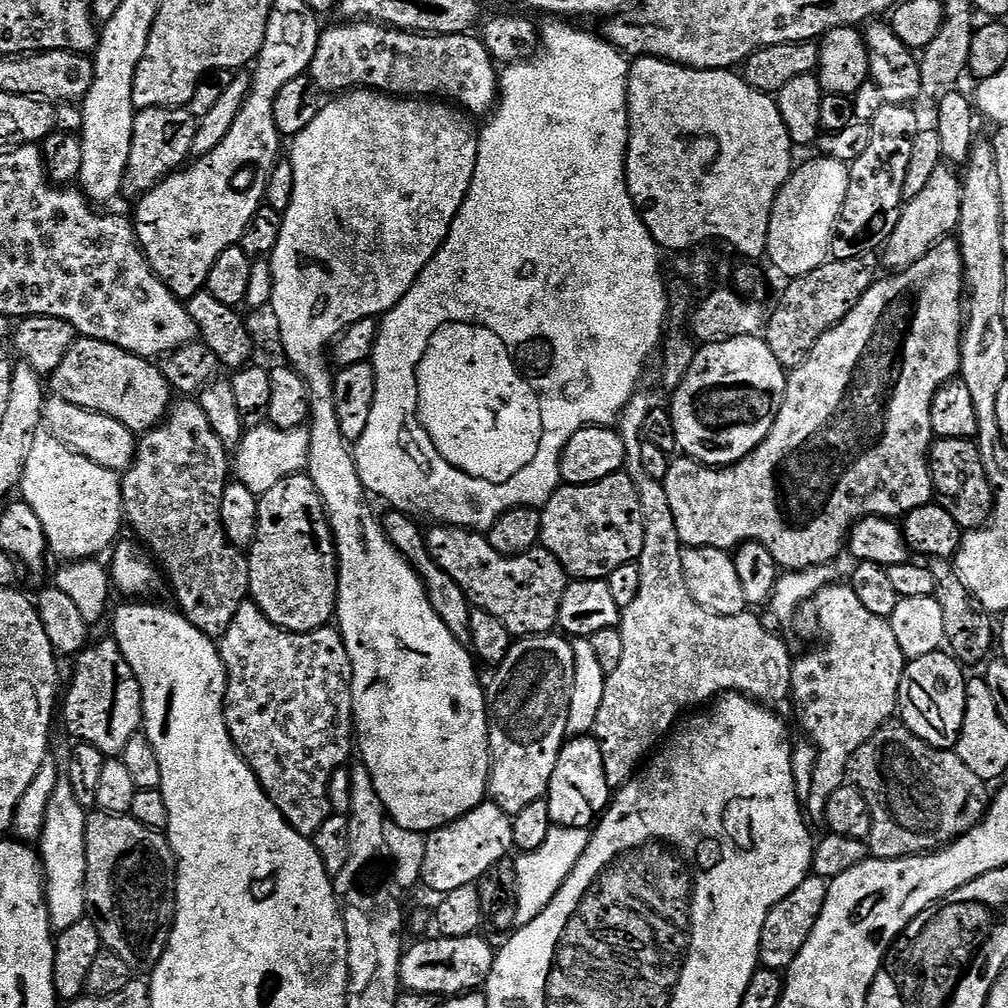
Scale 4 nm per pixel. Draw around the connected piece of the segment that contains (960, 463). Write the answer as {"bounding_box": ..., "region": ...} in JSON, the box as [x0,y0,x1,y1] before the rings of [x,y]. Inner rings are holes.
{"bounding_box":[930,439,994,529],"region":[[[937,439],[930,453],[932,487],[940,507],[945,508],[961,529],[983,528],[994,511],[994,489],[988,481],[988,469],[980,459],[979,447],[972,440]]]}

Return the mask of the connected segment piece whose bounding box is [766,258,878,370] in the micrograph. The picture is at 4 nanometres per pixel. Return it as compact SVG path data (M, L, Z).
M856 258L860 260L837 260L824 264L820 269L814 270L805 276L793 279L788 285L789 288L784 292L784 305L777 310L776 316L766 326L766 339L770 350L774 350L774 358L778 358L778 362L785 370L791 370L802 366L810 359L809 353L815 347L816 341L822 338L822 334L826 334L834 326L838 326L846 318L846 314L850 314L850 310L854 310L854 306L864 297L866 290L870 290L878 279L876 273L876 264L872 258Z

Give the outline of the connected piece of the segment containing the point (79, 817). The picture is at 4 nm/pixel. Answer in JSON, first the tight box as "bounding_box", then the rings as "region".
{"bounding_box":[38,784,88,929],"region":[[[62,784],[54,798],[44,837],[38,843],[46,871],[46,892],[49,897],[49,911],[57,929],[74,926],[84,915],[86,908],[86,877],[88,854],[86,851],[86,811],[76,801],[72,788]]]}

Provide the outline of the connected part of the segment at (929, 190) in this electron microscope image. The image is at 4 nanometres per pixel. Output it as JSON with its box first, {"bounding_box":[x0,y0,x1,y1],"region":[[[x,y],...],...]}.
{"bounding_box":[887,166,964,270],"region":[[[946,166],[938,167],[922,190],[922,194],[911,197],[905,203],[900,213],[898,226],[887,245],[887,248],[889,247],[888,264],[892,270],[903,270],[909,268],[911,264],[917,264],[930,254],[932,248],[949,239],[959,229],[964,185],[961,177],[955,176],[951,172],[953,169],[948,168]]]}

